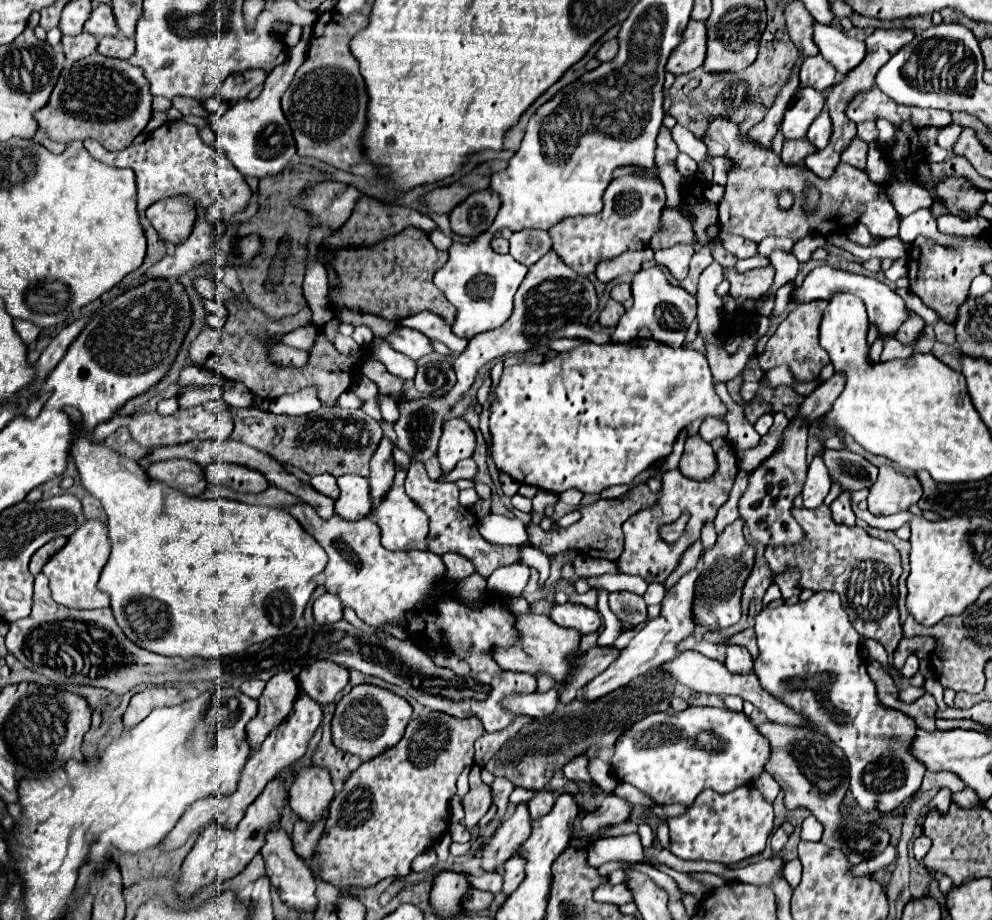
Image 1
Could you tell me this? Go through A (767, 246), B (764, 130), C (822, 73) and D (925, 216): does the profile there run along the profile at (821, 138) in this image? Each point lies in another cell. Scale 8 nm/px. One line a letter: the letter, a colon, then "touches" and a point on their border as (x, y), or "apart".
A: apart
B: apart
C: apart
D: apart

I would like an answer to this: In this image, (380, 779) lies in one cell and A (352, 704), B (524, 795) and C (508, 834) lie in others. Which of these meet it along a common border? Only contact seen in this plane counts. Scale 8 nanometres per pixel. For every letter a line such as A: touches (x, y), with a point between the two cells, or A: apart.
A: touches (392, 745)
B: apart
C: apart

